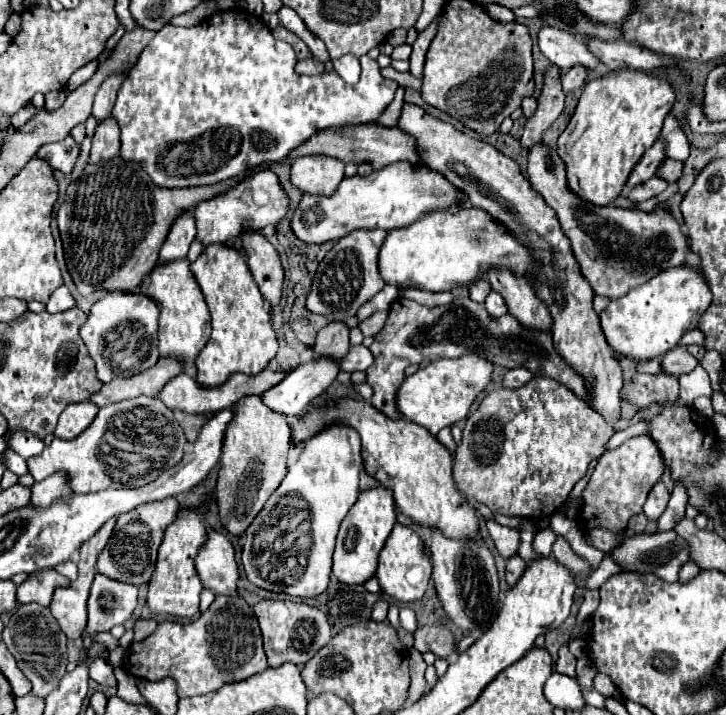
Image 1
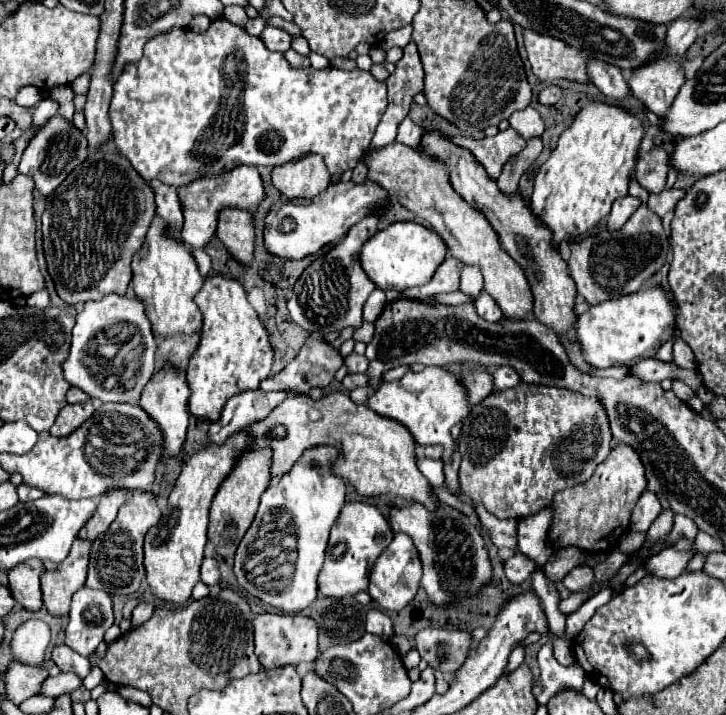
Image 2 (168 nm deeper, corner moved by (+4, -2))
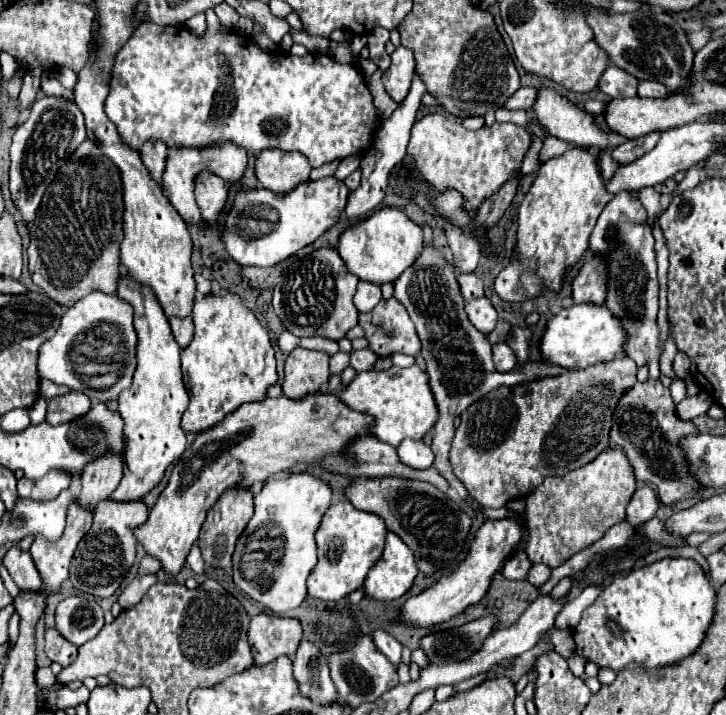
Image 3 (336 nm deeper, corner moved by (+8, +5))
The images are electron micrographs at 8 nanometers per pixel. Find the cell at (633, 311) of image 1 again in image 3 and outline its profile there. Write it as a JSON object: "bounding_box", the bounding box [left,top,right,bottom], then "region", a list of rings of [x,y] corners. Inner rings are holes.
{"bounding_box":[539,304,625,370],"region":[[[573,304],[571,308],[563,308],[559,314],[547,320],[543,338],[539,342],[541,358],[549,366],[561,366],[567,370],[579,370],[593,366],[597,362],[609,362],[623,354],[625,332],[619,320],[607,310],[607,306],[595,304]]]}

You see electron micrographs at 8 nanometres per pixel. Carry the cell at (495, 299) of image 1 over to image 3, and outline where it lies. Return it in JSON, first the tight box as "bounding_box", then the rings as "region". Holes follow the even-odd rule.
{"bounding_box":[465,298,497,334],"region":[[[477,298],[465,304],[465,310],[469,314],[471,324],[481,332],[481,334],[491,334],[495,324],[497,324],[497,312],[491,304],[489,298]]]}

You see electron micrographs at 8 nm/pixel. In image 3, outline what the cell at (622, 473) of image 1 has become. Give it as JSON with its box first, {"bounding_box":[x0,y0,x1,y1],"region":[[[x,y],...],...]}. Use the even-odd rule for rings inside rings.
{"bounding_box":[525,450,635,568],"region":[[[603,450],[603,454],[583,468],[575,468],[565,476],[545,478],[543,484],[527,496],[525,520],[529,540],[525,554],[533,564],[547,564],[549,568],[561,566],[573,554],[601,540],[611,526],[625,520],[625,508],[635,486],[633,468],[621,450]]]}

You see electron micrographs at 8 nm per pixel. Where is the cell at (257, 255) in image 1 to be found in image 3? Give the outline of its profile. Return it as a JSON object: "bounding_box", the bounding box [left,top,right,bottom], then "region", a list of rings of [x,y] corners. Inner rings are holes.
{"bounding_box":[195,172,227,222],"region":[[[199,172],[195,178],[195,198],[203,220],[215,222],[227,202],[227,184],[213,172]]]}

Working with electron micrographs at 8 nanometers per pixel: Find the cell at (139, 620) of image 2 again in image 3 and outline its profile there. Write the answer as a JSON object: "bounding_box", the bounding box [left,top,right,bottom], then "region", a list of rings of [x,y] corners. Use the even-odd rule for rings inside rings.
{"bounding_box":[119,574,157,608],"region":[[[139,574],[135,576],[129,586],[121,592],[119,596],[119,604],[121,608],[131,608],[135,604],[139,604],[139,600],[145,596],[145,592],[157,582],[157,576],[155,574]]]}

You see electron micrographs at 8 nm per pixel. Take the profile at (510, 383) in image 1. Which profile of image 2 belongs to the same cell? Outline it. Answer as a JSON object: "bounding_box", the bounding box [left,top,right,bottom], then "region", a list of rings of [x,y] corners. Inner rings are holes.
{"bounding_box":[493,367,519,389],"region":[[[499,367],[495,373],[493,373],[493,383],[497,389],[511,389],[515,385],[519,385],[519,375],[511,369],[511,367]]]}

